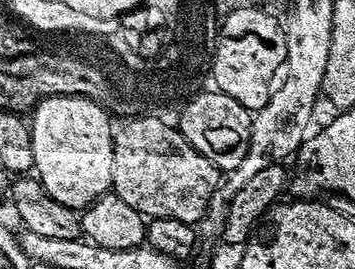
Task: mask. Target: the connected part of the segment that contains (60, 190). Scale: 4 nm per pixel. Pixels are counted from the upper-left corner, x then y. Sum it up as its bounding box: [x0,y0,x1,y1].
[29,96,115,210]

